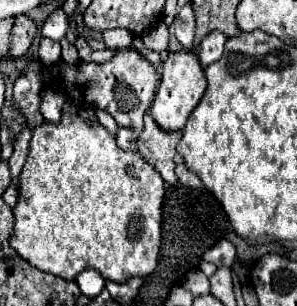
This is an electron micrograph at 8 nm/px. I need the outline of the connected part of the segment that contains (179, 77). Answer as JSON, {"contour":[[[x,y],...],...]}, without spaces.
{"contour":[[[190,50],[170,52],[166,62],[162,64],[162,80],[156,90],[156,98],[152,102],[150,114],[164,130],[182,130],[192,108],[200,102],[206,90],[206,76],[204,68],[198,64],[198,56]]]}

